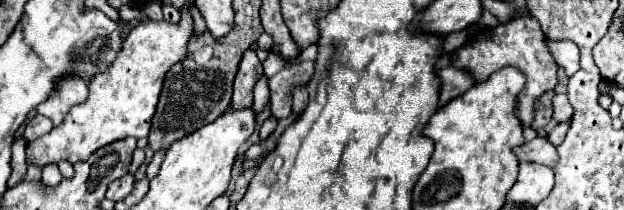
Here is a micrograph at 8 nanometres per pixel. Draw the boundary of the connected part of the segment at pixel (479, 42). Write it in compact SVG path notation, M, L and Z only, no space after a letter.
M533 16L515 18L513 22L507 22L505 26L497 26L493 30L479 32L473 38L471 46L465 44L455 52L453 64L457 68L469 70L477 82L487 80L493 72L501 70L503 66L515 66L521 72L525 72L527 84L525 84L525 90L521 92L521 98L519 98L519 118L525 126L531 126L531 122L535 118L535 106L537 106L539 96L557 86L557 68L559 66L547 46L547 38L545 38L537 18L533 18Z

